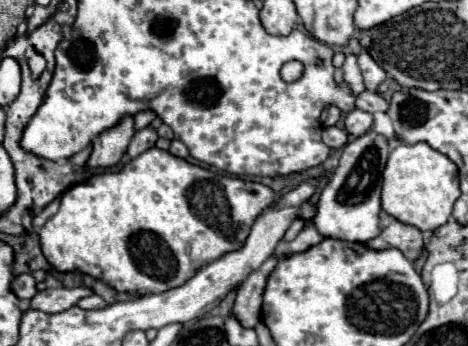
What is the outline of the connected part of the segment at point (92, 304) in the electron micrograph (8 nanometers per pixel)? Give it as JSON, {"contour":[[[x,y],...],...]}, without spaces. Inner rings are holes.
{"contour":[[[92,294],[92,296],[86,296],[84,300],[78,300],[78,306],[84,310],[98,310],[98,308],[104,308],[106,302],[100,296]]]}

